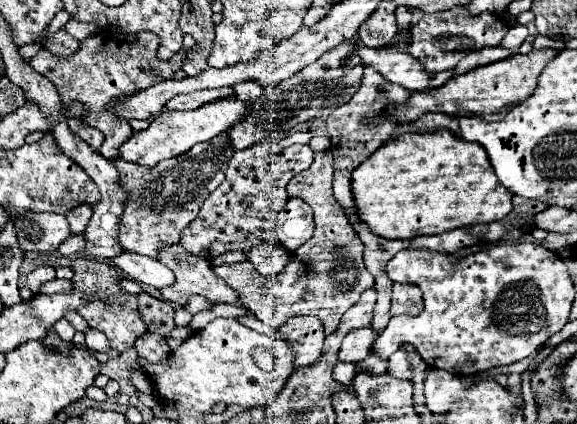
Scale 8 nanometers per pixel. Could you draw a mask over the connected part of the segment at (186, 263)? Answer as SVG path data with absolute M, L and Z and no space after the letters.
M175 246L175 248L167 248L167 252L163 252L163 256L159 256L159 260L163 260L163 264L167 264L175 272L175 278L177 278L171 288L161 290L161 294L167 302L173 302L177 306L185 306L191 296L203 296L211 304L225 302L225 304L233 304L233 306L243 306L239 302L239 294L233 288L229 288L223 280L219 280L219 276L215 276L215 272L209 268L209 262L205 258L189 254L183 246Z

